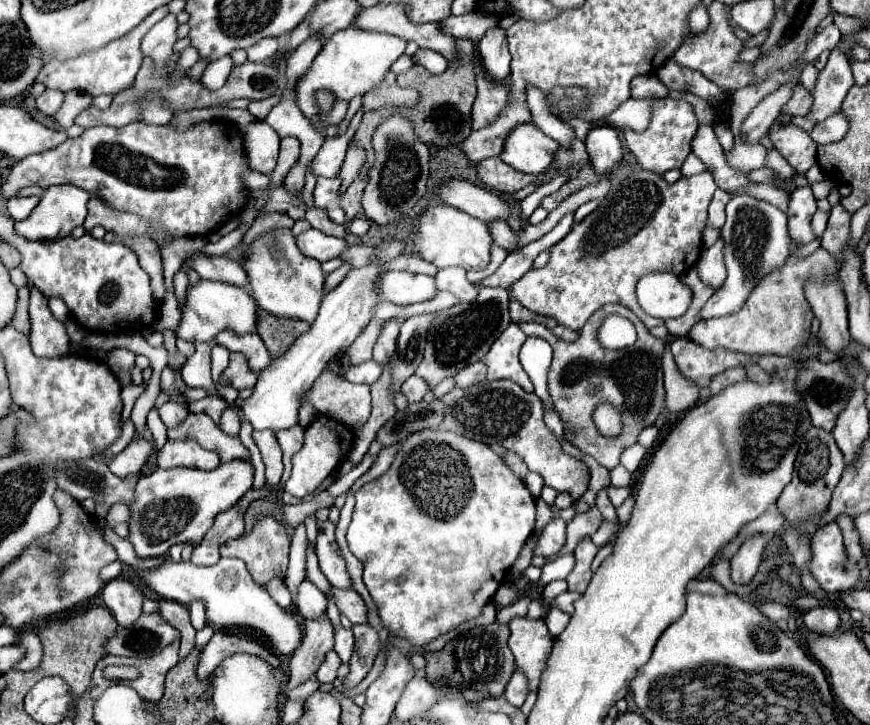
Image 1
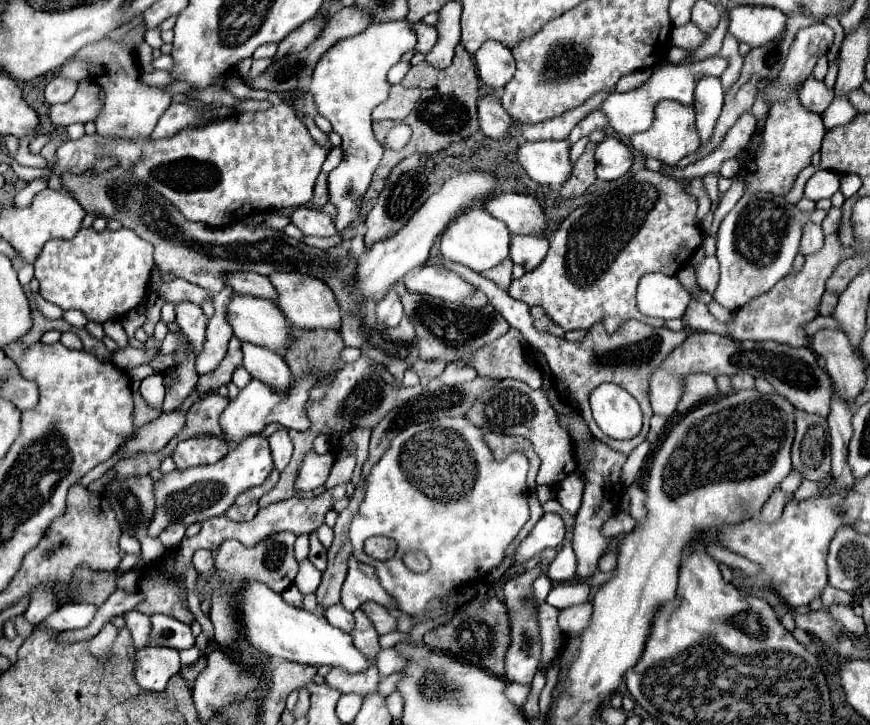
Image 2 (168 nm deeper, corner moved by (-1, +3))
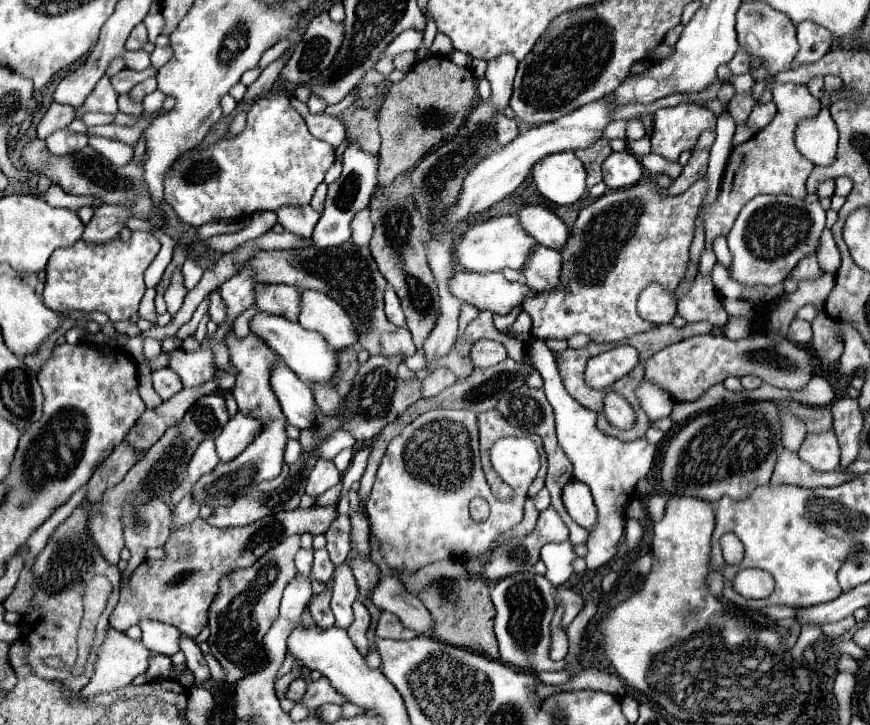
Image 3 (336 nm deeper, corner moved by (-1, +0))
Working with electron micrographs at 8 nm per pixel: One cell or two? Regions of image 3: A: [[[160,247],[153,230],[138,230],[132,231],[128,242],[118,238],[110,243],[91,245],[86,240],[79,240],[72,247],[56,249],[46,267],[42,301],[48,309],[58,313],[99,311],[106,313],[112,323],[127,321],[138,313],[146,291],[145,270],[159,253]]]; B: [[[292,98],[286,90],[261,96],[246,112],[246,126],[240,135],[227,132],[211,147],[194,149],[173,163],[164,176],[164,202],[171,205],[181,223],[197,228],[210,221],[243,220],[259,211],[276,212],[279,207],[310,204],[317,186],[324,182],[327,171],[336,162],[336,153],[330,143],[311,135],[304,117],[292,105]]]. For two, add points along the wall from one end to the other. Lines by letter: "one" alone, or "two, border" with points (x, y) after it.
A: one
B: one

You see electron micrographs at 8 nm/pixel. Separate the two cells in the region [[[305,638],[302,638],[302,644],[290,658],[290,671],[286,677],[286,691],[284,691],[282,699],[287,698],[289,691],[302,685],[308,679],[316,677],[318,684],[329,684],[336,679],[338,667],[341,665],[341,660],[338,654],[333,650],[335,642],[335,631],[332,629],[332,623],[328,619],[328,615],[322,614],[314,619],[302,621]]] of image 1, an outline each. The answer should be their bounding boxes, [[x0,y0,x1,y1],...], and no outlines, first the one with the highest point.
[[282,614,335,699],[315,650,341,684]]

